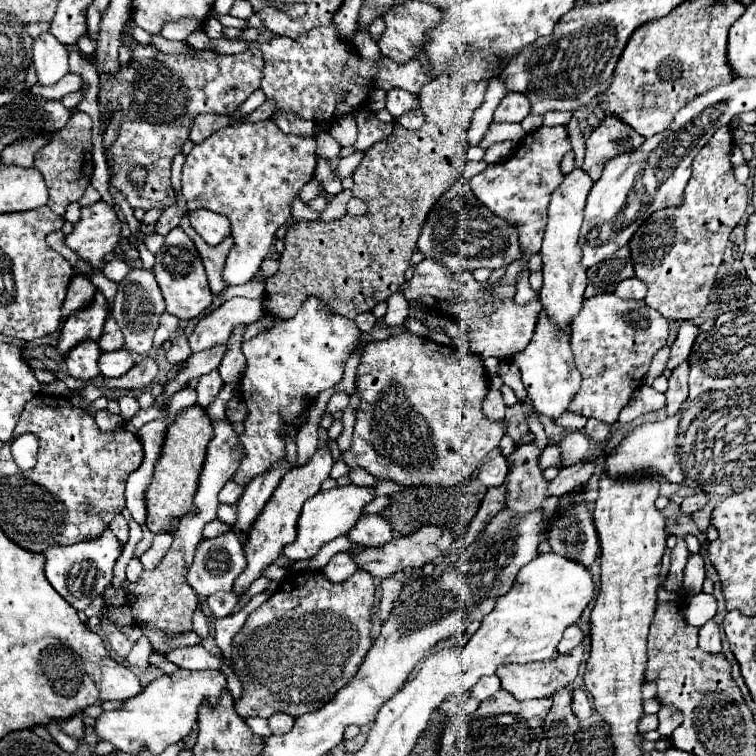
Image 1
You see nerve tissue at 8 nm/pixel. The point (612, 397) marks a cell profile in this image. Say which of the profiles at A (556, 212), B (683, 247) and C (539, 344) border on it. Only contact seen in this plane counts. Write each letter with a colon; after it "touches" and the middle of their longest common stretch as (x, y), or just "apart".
A: touches (577, 314)
B: touches (655, 309)
C: touches (576, 368)

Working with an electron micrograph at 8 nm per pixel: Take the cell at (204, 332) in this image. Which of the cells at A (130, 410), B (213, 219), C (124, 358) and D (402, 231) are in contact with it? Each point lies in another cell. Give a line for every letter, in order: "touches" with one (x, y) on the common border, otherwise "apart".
A: apart
B: apart
C: apart
D: touches (264, 307)

